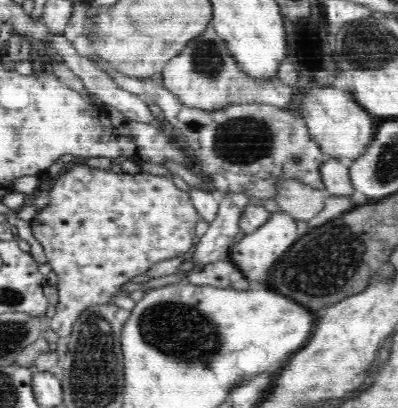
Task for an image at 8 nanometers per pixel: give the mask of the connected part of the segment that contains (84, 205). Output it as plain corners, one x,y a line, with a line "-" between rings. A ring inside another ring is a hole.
75,162
62,170
47,187
49,204
38,210
30,221
35,239
43,246
47,262
57,274
58,304
50,327
60,337
69,337
74,323
92,306
113,303
113,297
124,295
121,287
133,277
145,273
155,263
191,253
195,243
195,224
201,216
189,193
173,184
170,177
151,173
115,173

